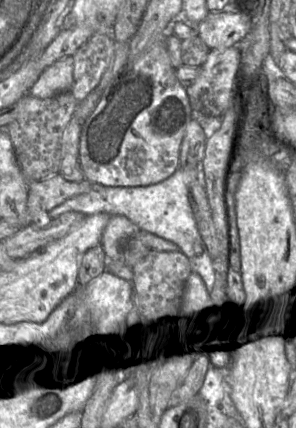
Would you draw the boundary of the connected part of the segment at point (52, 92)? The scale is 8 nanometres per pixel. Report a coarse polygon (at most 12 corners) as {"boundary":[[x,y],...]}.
{"boundary":[[73,57],[46,68],[29,95],[50,98],[70,90]]}

